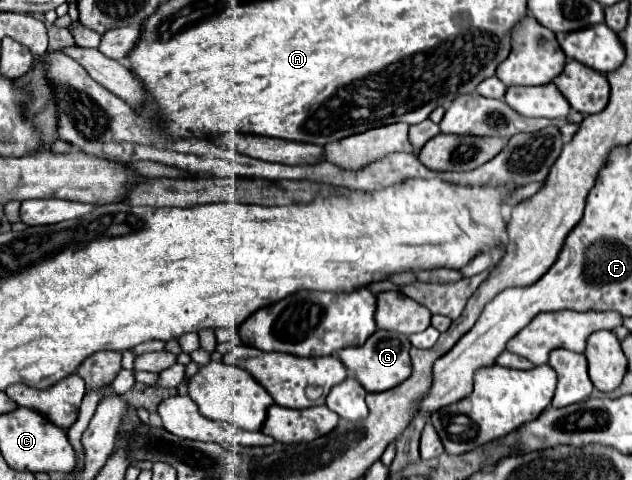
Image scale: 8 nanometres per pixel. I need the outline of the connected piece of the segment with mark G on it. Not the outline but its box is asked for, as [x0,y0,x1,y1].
[338,330,412,392]

